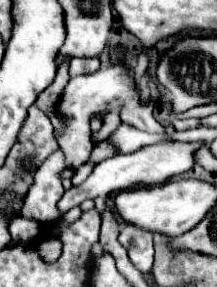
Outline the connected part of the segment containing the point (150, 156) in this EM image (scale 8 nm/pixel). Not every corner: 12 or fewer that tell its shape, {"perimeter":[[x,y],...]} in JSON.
{"perimeter":[[200,143],[142,147],[98,163],[58,211],[192,169]]}

